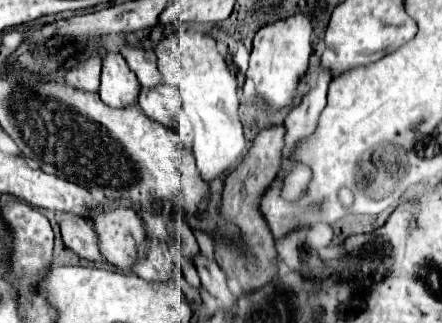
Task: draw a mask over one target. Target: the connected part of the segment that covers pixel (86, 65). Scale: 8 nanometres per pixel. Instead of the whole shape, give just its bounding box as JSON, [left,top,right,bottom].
[67,56,101,94]

